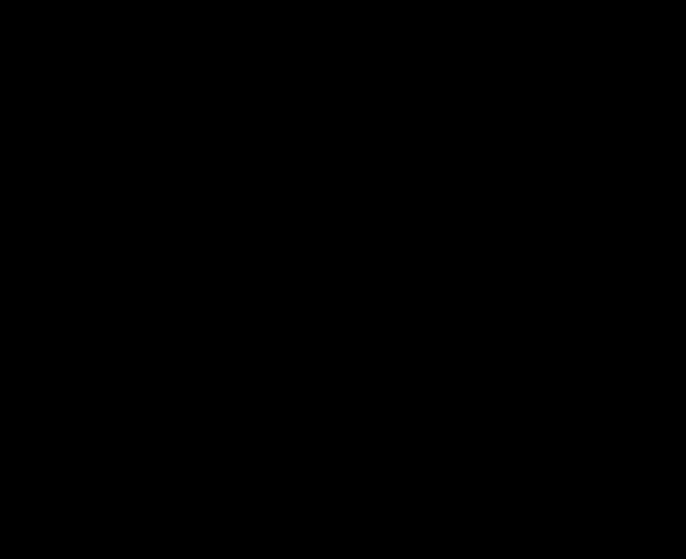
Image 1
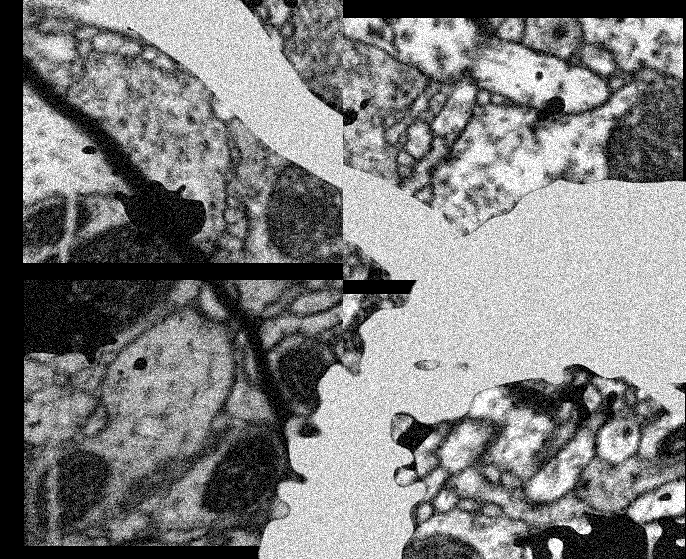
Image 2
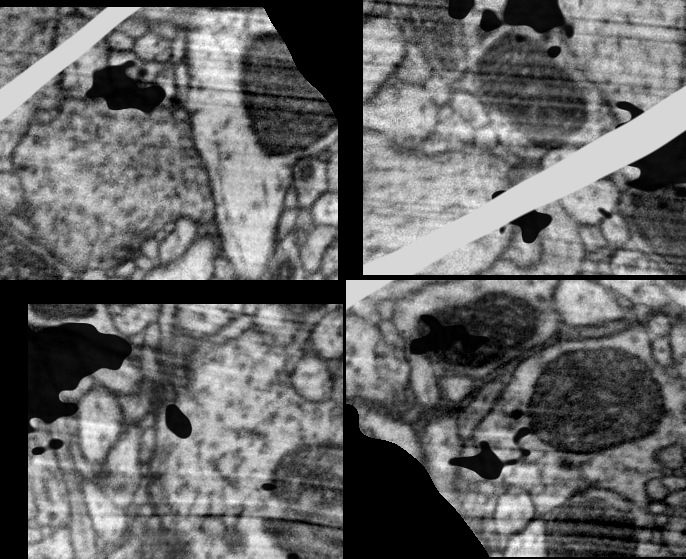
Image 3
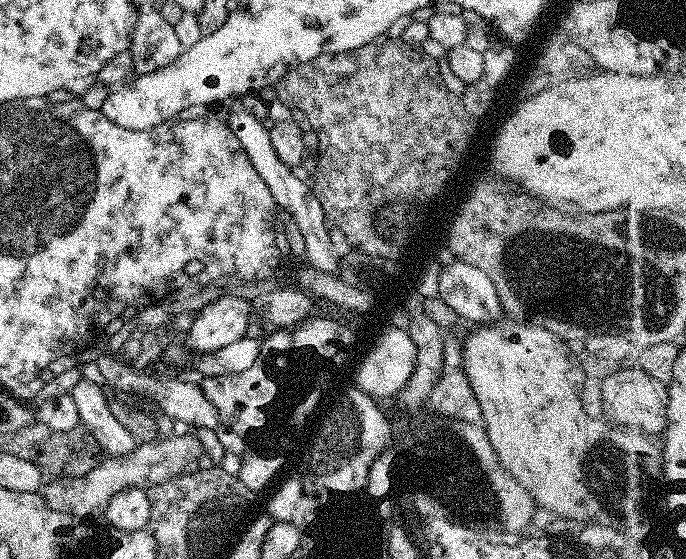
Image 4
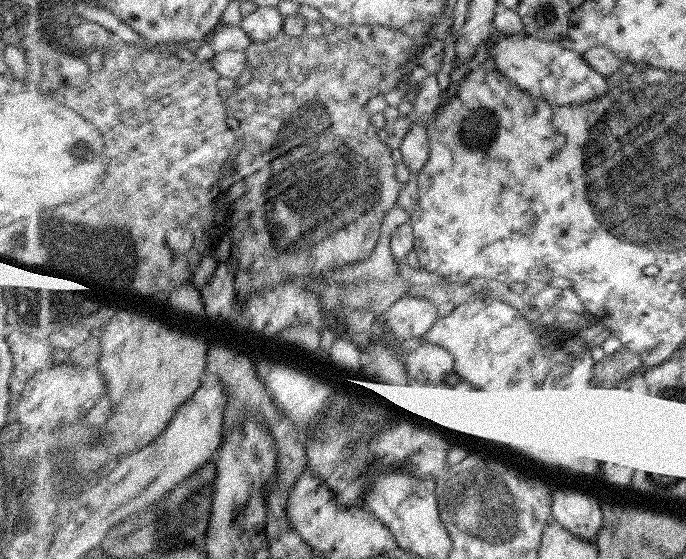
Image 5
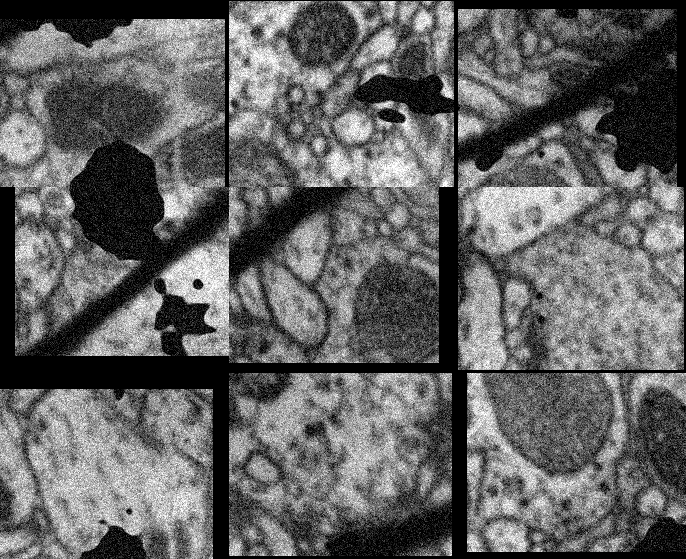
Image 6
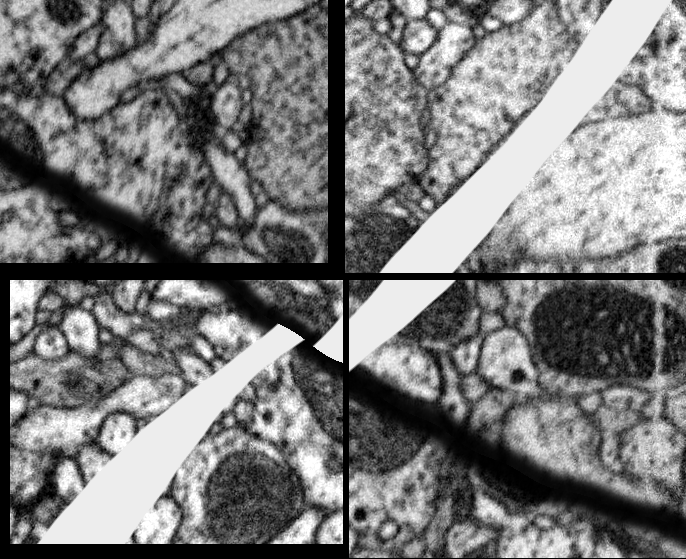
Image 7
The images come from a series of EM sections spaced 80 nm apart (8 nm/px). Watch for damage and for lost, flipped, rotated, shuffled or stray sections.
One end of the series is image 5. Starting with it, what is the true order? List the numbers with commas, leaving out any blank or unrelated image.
5, 2, 4, 7, 3, 6

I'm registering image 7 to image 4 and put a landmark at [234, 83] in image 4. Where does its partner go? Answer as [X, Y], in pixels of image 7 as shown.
[184, 55]

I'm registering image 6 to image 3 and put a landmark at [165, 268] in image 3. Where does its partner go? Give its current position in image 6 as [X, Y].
[498, 338]

